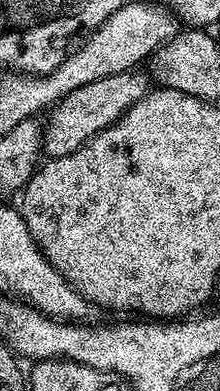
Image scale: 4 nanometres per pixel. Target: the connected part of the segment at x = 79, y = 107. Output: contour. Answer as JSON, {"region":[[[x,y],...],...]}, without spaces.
{"region":[[[135,68],[128,72],[104,76],[104,80],[92,80],[92,84],[76,88],[57,103],[44,128],[45,153],[50,158],[68,156],[80,149],[90,138],[97,136],[100,131],[107,130],[113,122],[124,117],[152,89],[152,83],[141,74],[142,72],[141,69]]]}

